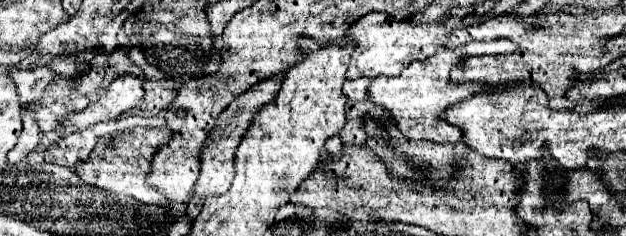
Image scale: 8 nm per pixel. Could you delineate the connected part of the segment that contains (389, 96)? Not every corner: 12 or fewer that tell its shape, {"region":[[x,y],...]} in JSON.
{"region":[[510,40],[468,42],[378,76],[368,98],[408,140],[456,144],[438,114],[488,84],[452,82],[466,56],[507,54]]}

